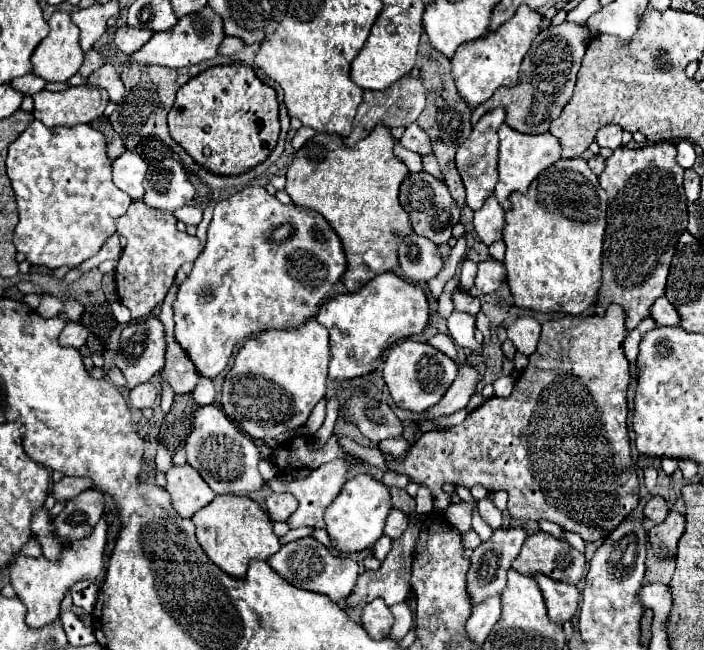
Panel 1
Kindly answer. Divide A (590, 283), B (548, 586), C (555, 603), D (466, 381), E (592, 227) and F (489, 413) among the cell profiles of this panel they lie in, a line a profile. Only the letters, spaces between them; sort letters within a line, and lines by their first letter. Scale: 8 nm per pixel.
A E
B C
D
F

